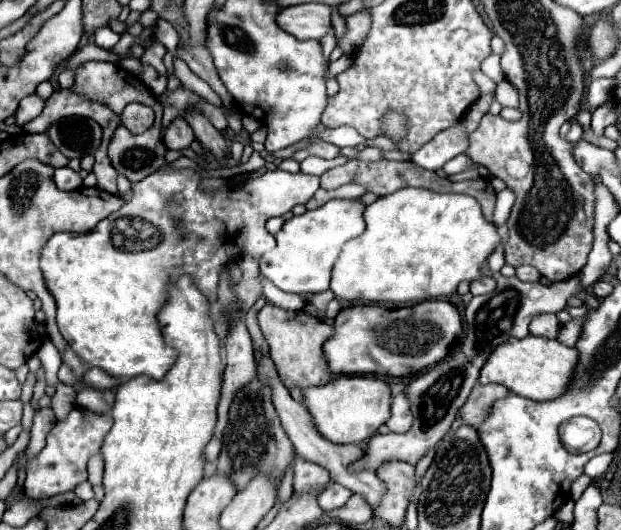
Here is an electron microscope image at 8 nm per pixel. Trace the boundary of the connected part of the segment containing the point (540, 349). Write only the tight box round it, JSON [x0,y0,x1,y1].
[479,334,579,402]

